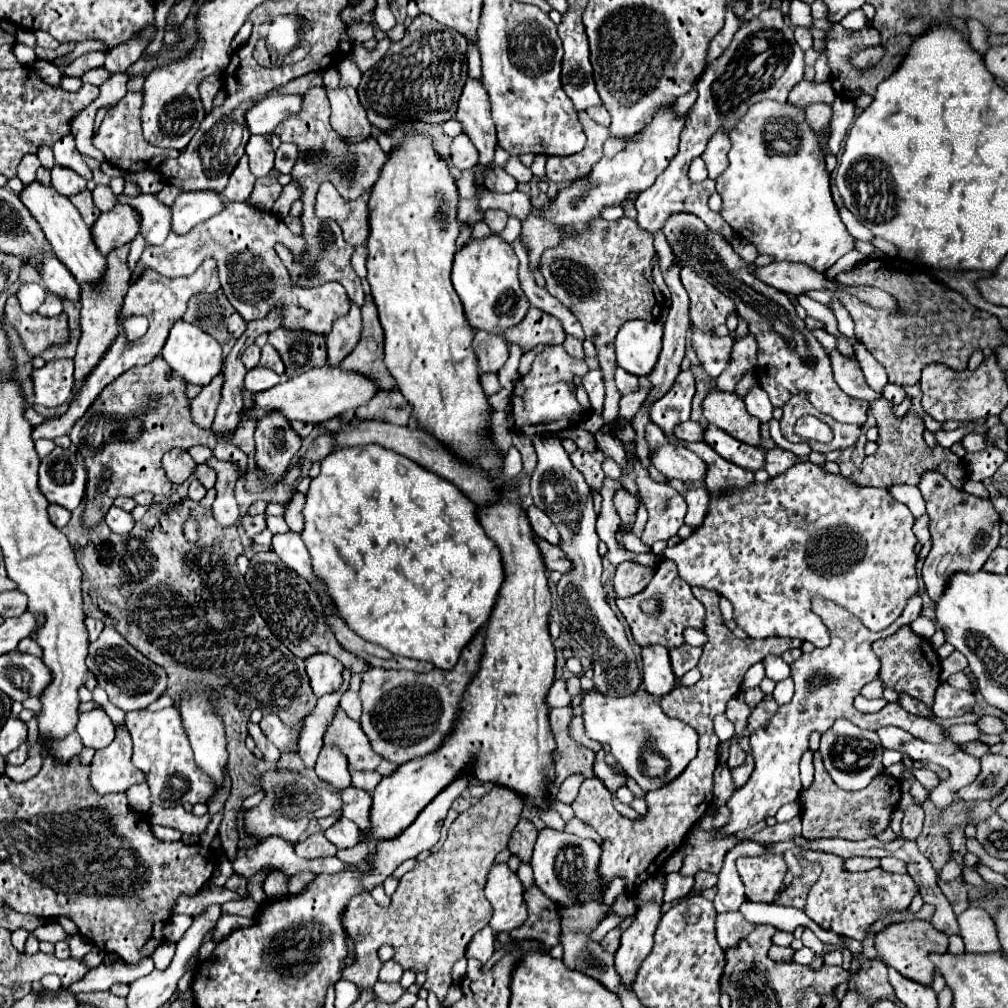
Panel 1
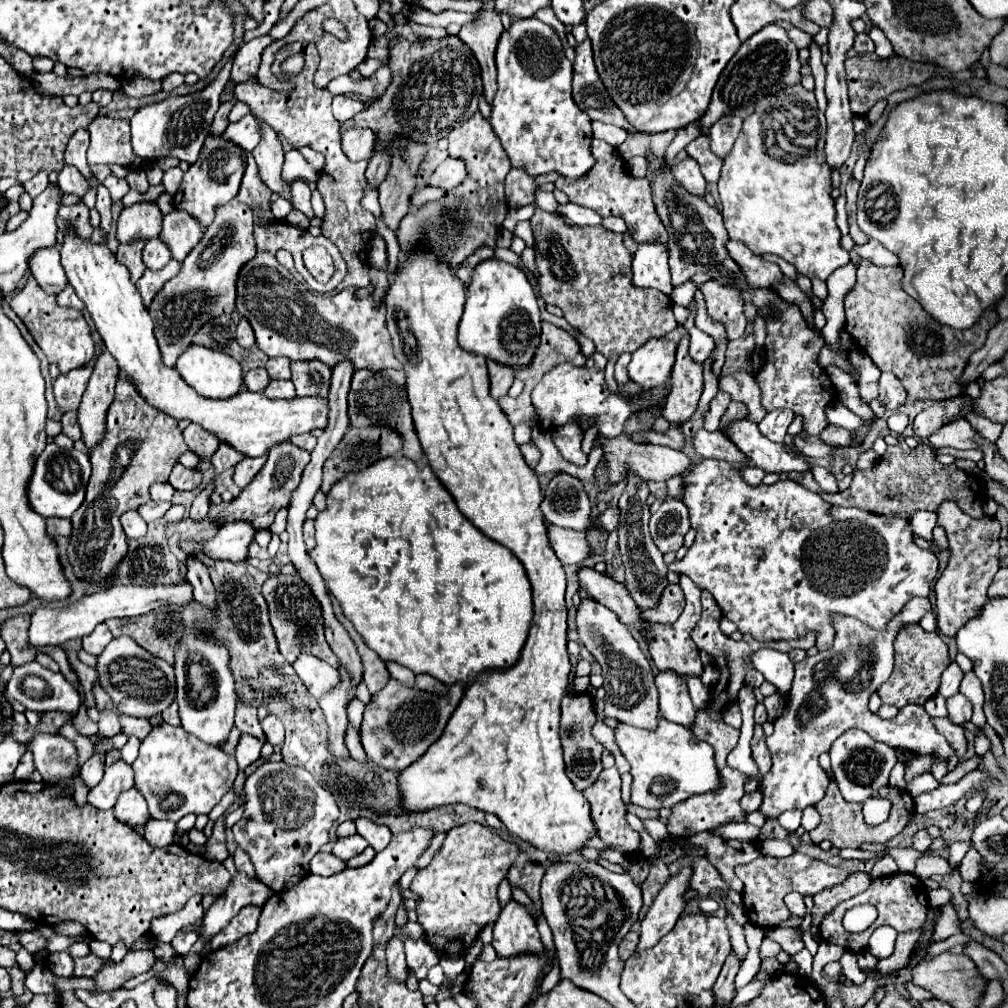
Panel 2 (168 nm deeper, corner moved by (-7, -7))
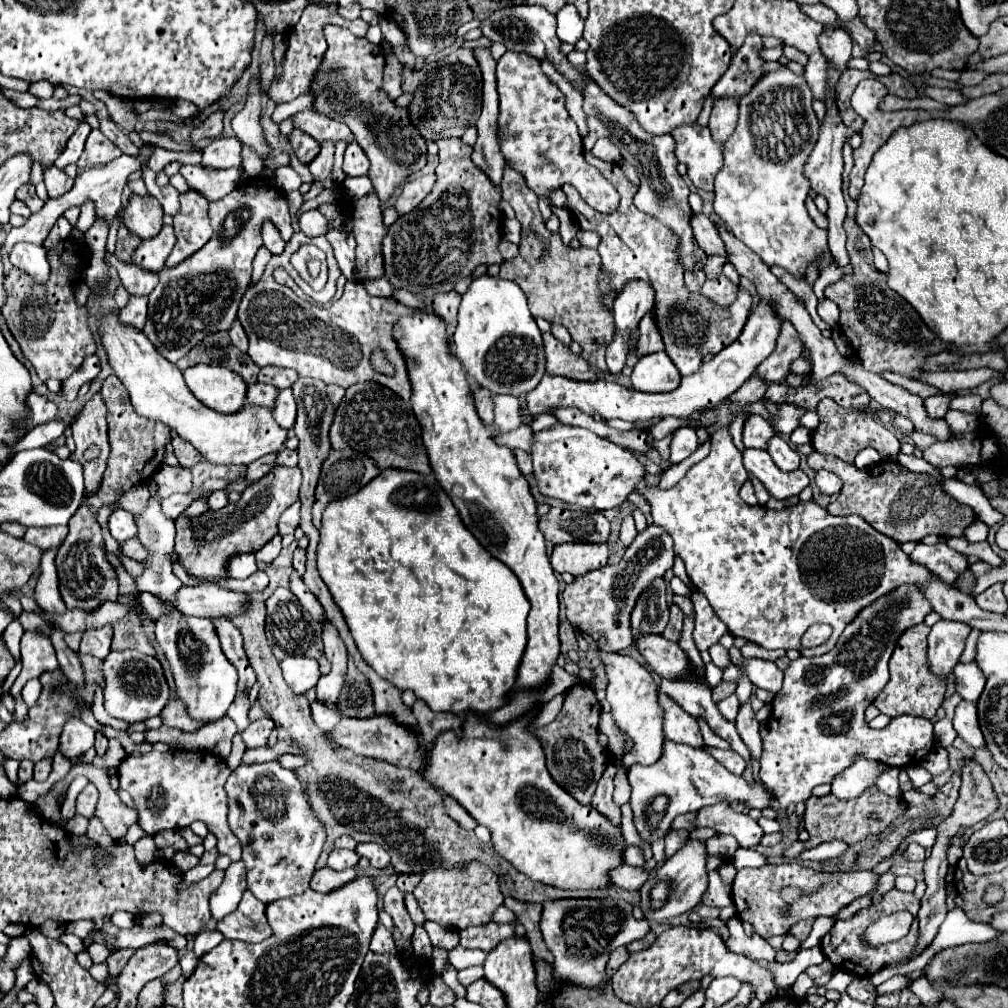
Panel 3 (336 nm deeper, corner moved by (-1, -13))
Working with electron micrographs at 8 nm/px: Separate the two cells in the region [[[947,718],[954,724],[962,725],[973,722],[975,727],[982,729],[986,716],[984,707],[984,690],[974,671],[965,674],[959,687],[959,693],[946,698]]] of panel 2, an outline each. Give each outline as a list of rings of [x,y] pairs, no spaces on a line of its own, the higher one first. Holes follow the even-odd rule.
[[[974,671],[965,674],[959,687],[959,693],[964,694],[972,704],[971,722],[973,722],[978,729],[982,729],[986,722],[986,716],[983,710],[984,690],[982,683],[980,683]]]
[[[957,693],[955,696],[946,698],[947,718],[954,724],[962,725],[971,721],[972,704],[964,694]]]

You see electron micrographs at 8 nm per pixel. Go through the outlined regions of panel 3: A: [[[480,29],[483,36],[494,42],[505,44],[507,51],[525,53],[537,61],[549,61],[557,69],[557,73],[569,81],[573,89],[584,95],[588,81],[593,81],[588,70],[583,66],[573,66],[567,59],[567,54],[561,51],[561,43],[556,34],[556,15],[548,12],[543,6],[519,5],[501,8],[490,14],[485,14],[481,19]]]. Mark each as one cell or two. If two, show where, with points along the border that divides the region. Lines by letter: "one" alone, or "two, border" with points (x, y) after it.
A: one

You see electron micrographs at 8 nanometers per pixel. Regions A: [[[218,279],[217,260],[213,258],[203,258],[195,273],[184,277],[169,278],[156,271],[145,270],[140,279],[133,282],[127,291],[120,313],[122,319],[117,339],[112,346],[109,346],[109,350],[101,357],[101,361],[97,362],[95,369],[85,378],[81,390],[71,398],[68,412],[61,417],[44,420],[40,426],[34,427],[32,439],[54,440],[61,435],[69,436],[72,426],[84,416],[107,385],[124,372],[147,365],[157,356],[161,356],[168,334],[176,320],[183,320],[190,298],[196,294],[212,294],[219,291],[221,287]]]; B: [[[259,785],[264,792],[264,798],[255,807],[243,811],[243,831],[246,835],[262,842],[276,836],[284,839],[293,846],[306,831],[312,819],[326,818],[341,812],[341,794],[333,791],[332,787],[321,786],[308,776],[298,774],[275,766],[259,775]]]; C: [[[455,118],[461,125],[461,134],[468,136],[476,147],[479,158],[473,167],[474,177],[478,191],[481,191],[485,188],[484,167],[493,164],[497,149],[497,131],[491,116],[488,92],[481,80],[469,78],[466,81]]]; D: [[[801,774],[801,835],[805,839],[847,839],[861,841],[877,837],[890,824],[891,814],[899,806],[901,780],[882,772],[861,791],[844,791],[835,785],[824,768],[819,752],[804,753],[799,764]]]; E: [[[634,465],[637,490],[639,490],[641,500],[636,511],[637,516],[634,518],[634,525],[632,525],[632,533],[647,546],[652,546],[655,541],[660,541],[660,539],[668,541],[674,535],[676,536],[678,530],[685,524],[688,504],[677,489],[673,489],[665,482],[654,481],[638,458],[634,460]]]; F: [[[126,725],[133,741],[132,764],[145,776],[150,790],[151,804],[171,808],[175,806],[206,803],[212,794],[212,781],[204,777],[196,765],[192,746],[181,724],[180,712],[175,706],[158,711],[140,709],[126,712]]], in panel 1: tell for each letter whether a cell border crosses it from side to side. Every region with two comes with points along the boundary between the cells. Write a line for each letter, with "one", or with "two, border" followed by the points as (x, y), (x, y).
A: two, border (122, 318), (142, 315), (148, 321), (148, 327), (142, 336), (129, 344), (120, 324)
B: one
C: one
D: two, border (814, 753), (812, 782), (802, 793)
E: two, border (640, 501), (647, 510), (647, 521), (640, 538)
F: one

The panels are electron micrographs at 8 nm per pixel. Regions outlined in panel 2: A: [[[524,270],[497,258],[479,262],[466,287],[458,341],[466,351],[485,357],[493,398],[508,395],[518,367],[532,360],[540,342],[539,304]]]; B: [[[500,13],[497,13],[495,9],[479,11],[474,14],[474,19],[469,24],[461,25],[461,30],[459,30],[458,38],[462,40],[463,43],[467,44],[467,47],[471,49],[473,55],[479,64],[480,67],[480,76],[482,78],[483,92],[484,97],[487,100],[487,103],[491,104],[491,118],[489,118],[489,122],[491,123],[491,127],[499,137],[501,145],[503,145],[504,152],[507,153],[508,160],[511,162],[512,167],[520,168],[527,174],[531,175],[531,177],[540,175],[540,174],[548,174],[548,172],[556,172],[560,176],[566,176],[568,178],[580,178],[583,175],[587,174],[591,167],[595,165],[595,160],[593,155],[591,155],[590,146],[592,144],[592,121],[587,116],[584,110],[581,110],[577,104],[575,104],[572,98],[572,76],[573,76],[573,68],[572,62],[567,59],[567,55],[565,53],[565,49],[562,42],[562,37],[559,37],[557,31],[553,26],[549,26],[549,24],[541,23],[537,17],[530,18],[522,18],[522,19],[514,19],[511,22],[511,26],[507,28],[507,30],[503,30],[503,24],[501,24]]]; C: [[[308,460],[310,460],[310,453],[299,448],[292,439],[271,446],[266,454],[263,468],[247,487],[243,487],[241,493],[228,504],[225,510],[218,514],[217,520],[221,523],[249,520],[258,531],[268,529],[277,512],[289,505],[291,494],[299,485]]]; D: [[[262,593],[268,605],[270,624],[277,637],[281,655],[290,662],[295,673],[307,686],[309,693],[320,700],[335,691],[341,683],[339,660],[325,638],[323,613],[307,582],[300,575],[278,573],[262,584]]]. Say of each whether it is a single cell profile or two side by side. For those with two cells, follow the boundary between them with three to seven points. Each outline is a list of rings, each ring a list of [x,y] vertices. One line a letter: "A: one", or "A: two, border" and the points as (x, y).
A: two, border (486, 359), (490, 357), (500, 363), (511, 365), (515, 369)
B: two, border (504, 30), (495, 45), (494, 61), (496, 76), (495, 90), (491, 103)
C: one
D: two, border (292, 664), (304, 652), (317, 655), (337, 668)

